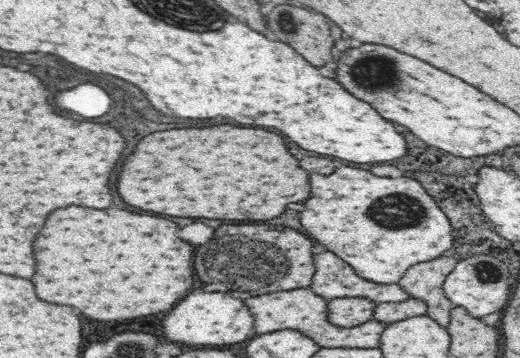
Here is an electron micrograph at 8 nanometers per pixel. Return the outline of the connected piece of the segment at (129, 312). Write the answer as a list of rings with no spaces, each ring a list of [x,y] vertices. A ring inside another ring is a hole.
[[[61,208],[55,210],[45,228],[33,242],[37,258],[37,274],[33,284],[41,300],[53,304],[67,304],[79,308],[81,314],[93,320],[127,320],[171,310],[179,300],[183,300],[195,284],[193,278],[193,246],[177,236],[177,224],[167,218],[157,218],[149,214],[135,214],[127,210],[107,208]]]

